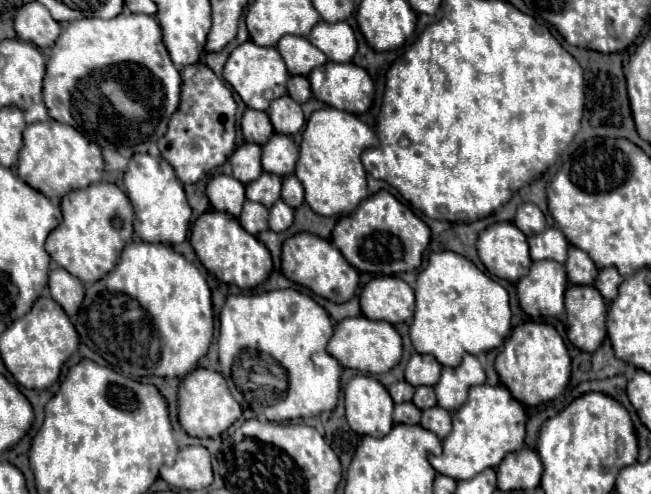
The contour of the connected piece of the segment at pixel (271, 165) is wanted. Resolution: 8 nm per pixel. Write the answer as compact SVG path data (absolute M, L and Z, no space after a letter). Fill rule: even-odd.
M274 134L268 144L262 146L262 168L276 176L288 176L294 172L298 160L298 146L290 136Z

